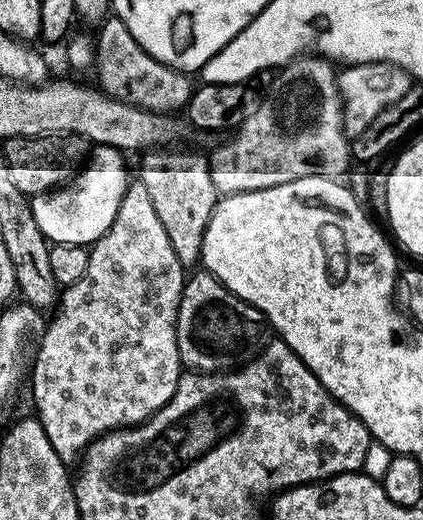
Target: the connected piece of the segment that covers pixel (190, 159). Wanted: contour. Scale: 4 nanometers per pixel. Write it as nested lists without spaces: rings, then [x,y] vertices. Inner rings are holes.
[[[153,147],[142,152],[141,173],[139,180],[151,195],[151,203],[155,203],[155,215],[159,215],[159,223],[167,230],[167,239],[171,239],[171,247],[175,247],[175,255],[179,255],[179,263],[186,267],[195,266],[201,260],[203,235],[207,231],[207,223],[211,219],[213,209],[218,203],[219,194],[215,183],[211,183],[208,156],[193,149],[169,149],[170,147]]]

